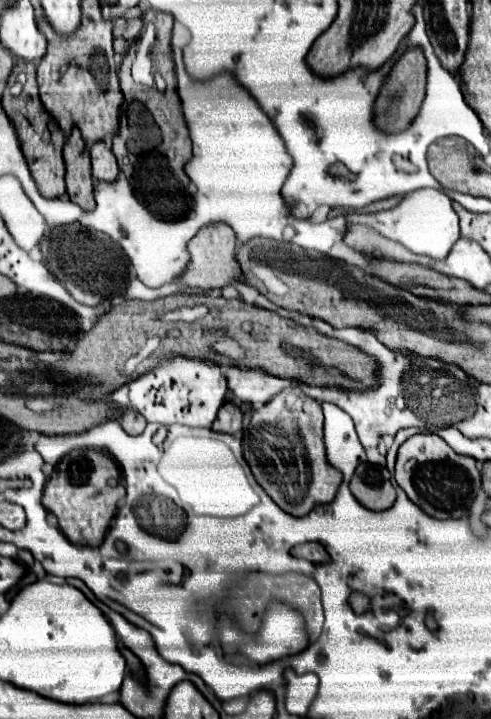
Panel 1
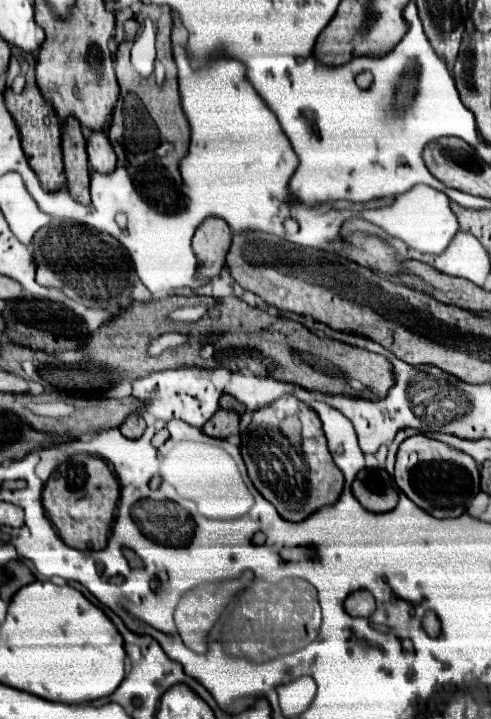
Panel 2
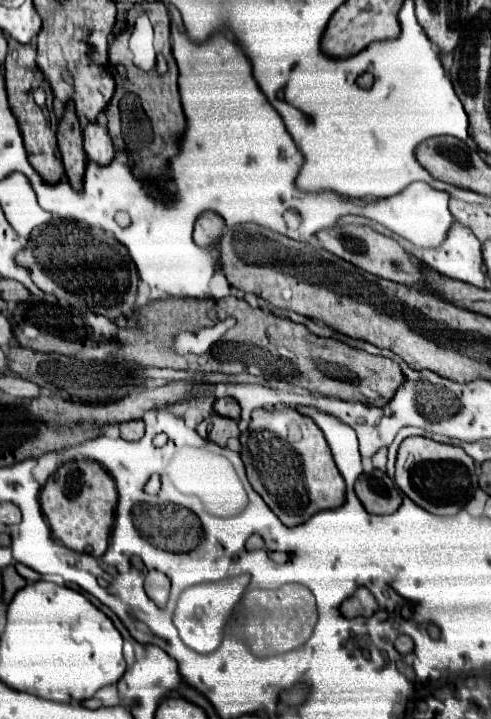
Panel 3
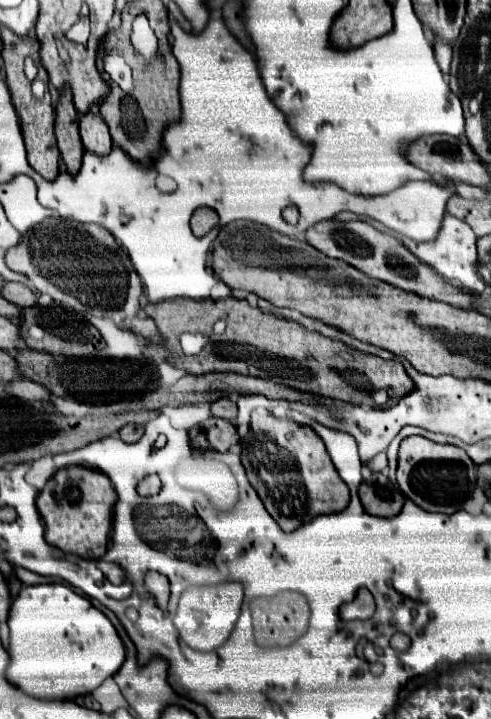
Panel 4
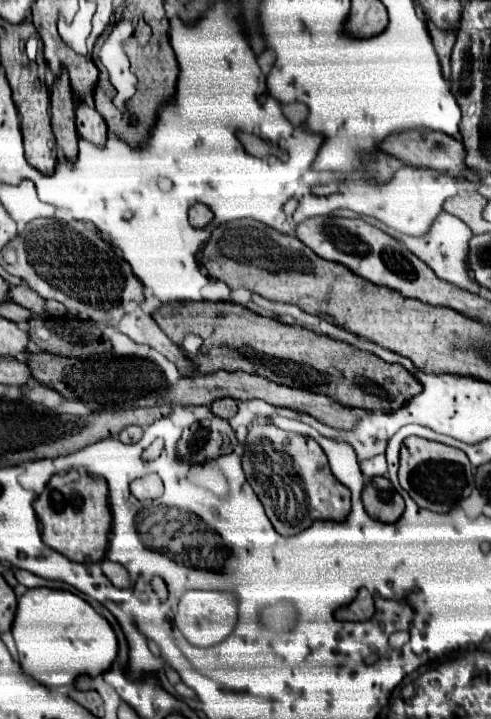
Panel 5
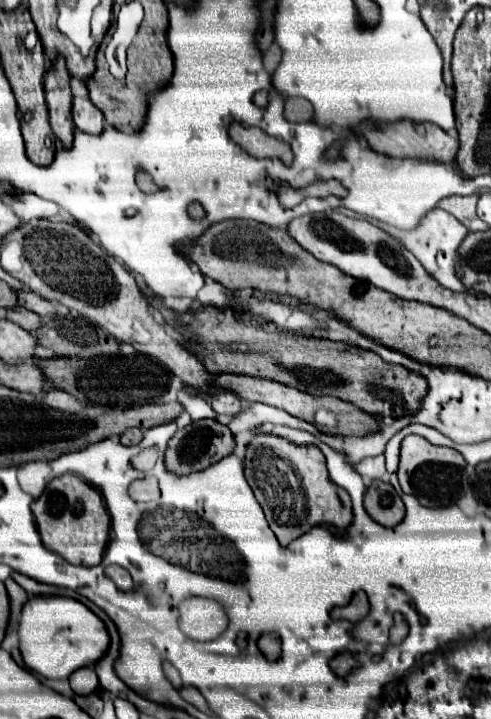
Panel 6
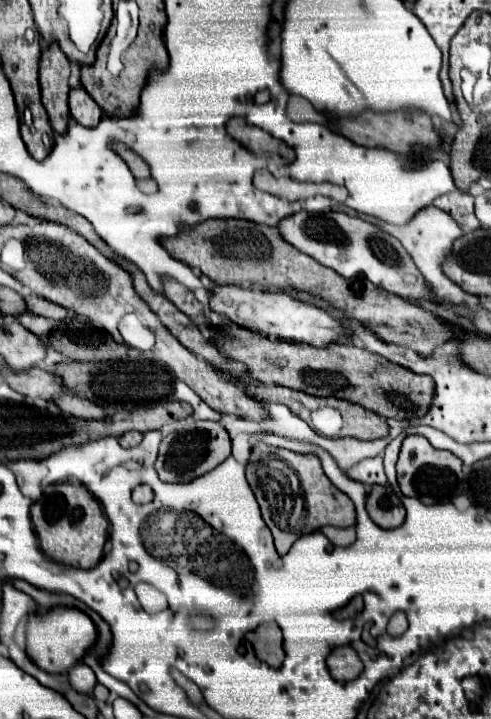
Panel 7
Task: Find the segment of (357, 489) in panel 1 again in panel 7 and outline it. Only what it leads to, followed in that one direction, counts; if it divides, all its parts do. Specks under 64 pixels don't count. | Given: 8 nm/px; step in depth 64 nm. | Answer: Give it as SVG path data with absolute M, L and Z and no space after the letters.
M372 486L372 492L366 500L366 510L370 518L384 530L398 528L406 516L400 498L392 492L390 486Z

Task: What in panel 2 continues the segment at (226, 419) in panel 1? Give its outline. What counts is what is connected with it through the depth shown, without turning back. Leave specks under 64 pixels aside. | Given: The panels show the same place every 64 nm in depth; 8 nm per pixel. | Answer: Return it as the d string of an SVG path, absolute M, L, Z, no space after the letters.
M218 410L204 426L202 426L202 432L206 436L212 436L212 438L228 438L232 434L238 434L238 422L240 422L240 416L236 416L236 412L224 412L224 410Z

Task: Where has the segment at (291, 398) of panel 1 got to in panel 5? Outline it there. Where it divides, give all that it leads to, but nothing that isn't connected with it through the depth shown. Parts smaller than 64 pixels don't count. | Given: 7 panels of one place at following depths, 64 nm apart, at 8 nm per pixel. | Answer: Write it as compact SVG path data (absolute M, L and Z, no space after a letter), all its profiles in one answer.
M254 420L244 442L242 468L280 536L294 536L316 520L344 522L350 514L350 492L332 476L324 450L312 438Z

